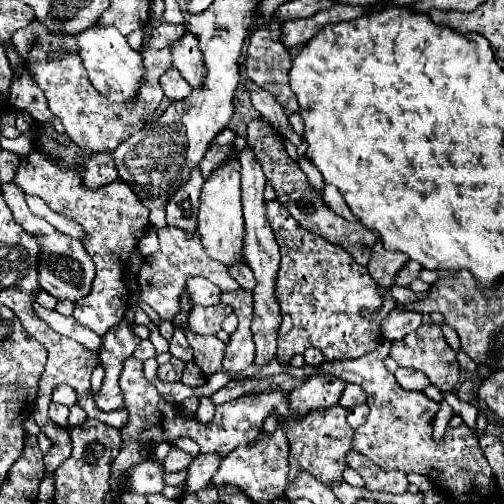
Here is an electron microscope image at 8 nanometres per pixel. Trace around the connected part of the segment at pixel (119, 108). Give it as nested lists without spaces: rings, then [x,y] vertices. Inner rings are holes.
[[[33,22],[33,24],[17,30],[11,36],[11,40],[13,40],[19,56],[27,62],[29,72],[37,80],[39,88],[45,92],[51,112],[61,118],[61,124],[63,124],[65,132],[69,134],[69,138],[85,150],[105,152],[105,150],[117,148],[129,136],[139,132],[143,128],[145,120],[149,118],[149,114],[159,106],[159,102],[163,98],[163,92],[159,86],[159,76],[173,66],[173,60],[169,56],[169,46],[173,44],[173,40],[179,40],[183,34],[185,34],[185,24],[165,22],[155,28],[155,34],[153,34],[149,46],[141,48],[145,68],[147,68],[147,78],[139,90],[139,102],[135,102],[135,104],[113,104],[113,102],[105,100],[93,88],[93,84],[89,84],[89,78],[85,76],[85,68],[81,64],[81,56],[75,54],[77,44],[75,44],[73,36],[53,36],[39,22]],[[57,48],[67,48],[69,54],[63,60],[47,62],[45,54],[49,50],[57,50]]]

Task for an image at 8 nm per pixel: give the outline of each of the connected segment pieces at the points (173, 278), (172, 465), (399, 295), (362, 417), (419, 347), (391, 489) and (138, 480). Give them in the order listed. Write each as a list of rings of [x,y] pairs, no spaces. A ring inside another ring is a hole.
[[[165,226],[165,228],[157,230],[157,234],[159,234],[161,248],[153,256],[147,256],[143,260],[139,274],[137,274],[137,282],[141,288],[141,300],[145,304],[149,304],[163,320],[173,320],[173,316],[177,316],[177,312],[181,312],[181,292],[185,288],[187,278],[203,276],[203,278],[211,280],[213,284],[217,284],[225,292],[239,288],[239,284],[229,276],[227,266],[223,266],[221,262],[209,260],[197,234],[191,236],[191,234],[187,234],[179,228],[173,228],[173,226]]]
[[[171,448],[169,450],[169,454],[167,454],[167,458],[165,458],[165,470],[167,472],[179,472],[179,470],[183,470],[183,468],[187,468],[189,464],[191,464],[191,454],[187,454],[187,452],[183,452],[183,450],[179,450],[179,448]]]
[[[397,284],[391,288],[391,294],[401,304],[409,304],[409,302],[417,300],[417,296],[415,296],[415,292],[411,288],[403,288],[403,286],[397,286]]]
[[[367,404],[349,408],[349,414],[347,414],[347,422],[349,422],[349,426],[351,426],[351,428],[359,428],[359,426],[367,420],[367,414],[369,414]]]
[[[425,322],[421,324],[415,332],[407,334],[401,340],[391,342],[391,352],[389,356],[403,368],[415,368],[421,370],[433,386],[437,386],[443,392],[451,392],[455,388],[455,384],[459,382],[459,362],[457,362],[457,352],[445,342],[441,326],[433,324],[433,322]]]
[[[351,450],[347,454],[347,464],[361,474],[371,492],[389,492],[389,494],[403,494],[409,488],[409,480],[405,472],[387,472],[373,464],[369,458]]]
[[[147,460],[145,464],[137,464],[129,472],[129,490],[137,494],[161,492],[165,488],[163,468],[153,468],[153,462]]]

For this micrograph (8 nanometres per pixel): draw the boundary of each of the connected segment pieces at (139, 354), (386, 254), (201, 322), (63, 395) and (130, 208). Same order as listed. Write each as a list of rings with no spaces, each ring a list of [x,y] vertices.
[[[141,340],[139,346],[137,346],[137,350],[133,352],[133,356],[145,362],[145,360],[149,360],[149,358],[155,358],[157,352],[155,352],[155,346],[151,344],[151,340]]]
[[[379,242],[373,246],[373,256],[367,264],[369,274],[373,276],[375,282],[385,284],[385,286],[393,286],[393,278],[395,274],[401,270],[401,266],[407,262],[407,256],[403,256],[403,252],[391,252],[385,250]]]
[[[193,306],[189,314],[189,330],[197,334],[217,334],[223,318],[229,314],[227,306]]]
[[[57,386],[53,390],[53,402],[73,406],[77,402],[77,394],[75,394],[75,390],[71,386]]]
[[[37,150],[21,158],[13,182],[25,194],[39,196],[53,212],[69,216],[85,228],[87,240],[83,240],[83,246],[95,262],[97,276],[93,280],[93,290],[89,296],[75,304],[73,318],[99,336],[105,336],[113,326],[123,322],[129,308],[129,290],[123,282],[123,260],[129,258],[129,254],[135,250],[135,244],[143,238],[149,226],[149,210],[121,178],[105,184],[103,188],[87,190],[81,186],[81,178],[75,170],[59,170],[45,154]]]

